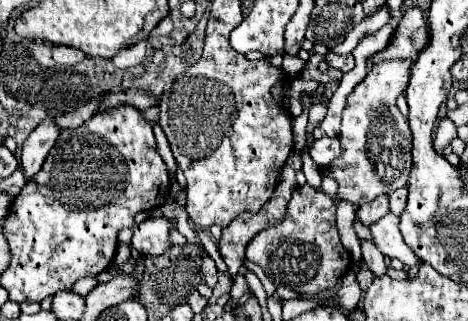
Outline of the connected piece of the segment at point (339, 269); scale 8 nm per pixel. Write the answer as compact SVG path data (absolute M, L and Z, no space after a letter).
M312 186L294 190L288 204L288 218L278 226L280 234L272 234L272 228L266 228L254 236L246 248L246 258L258 264L276 286L304 296L316 296L326 288L334 288L338 278L344 276L352 264L350 254L340 244L334 208L336 200L322 190L314 190Z

